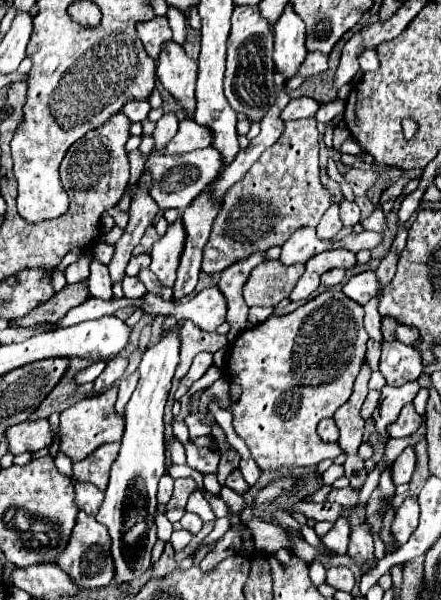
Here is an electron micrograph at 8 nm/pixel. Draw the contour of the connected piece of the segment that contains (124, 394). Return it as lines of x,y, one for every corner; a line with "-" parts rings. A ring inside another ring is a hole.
134,372
134,374
130,374
130,376
126,376
126,378
120,380
118,400
116,400
116,406
114,406
114,408
116,408
116,414
120,414
120,416
124,414
124,408
126,408
126,404
128,404
130,396
132,396
136,384
138,384
138,372

